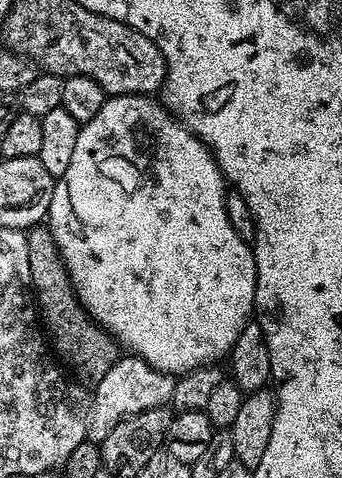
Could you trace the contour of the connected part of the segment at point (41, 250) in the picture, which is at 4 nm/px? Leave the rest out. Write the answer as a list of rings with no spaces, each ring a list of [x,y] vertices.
[[[35,226],[29,229],[26,232],[26,241],[28,242],[28,270],[30,271],[32,296],[36,301],[41,323],[48,333],[49,343],[57,359],[83,385],[98,384],[100,378],[104,378],[104,374],[112,370],[112,366],[119,358],[118,341],[91,318],[86,307],[80,302],[74,289],[74,283],[70,281],[66,263],[62,261],[62,255],[49,227]]]

